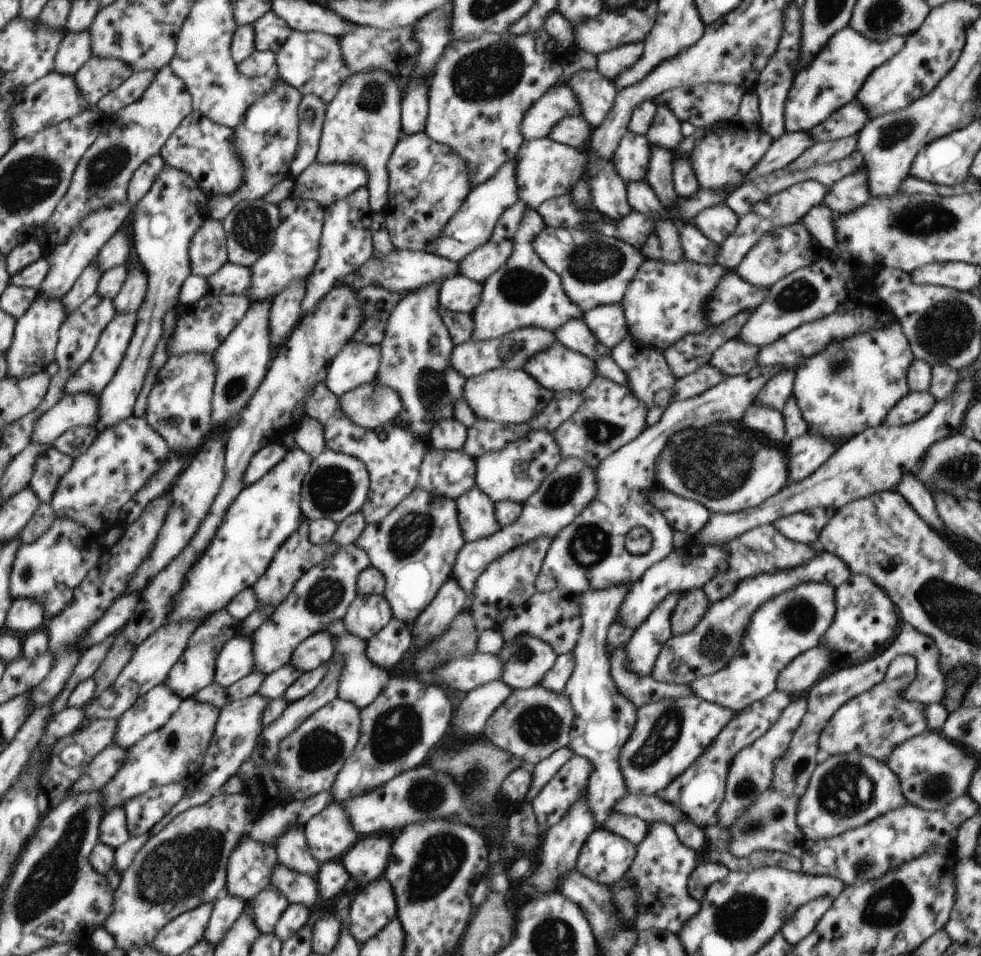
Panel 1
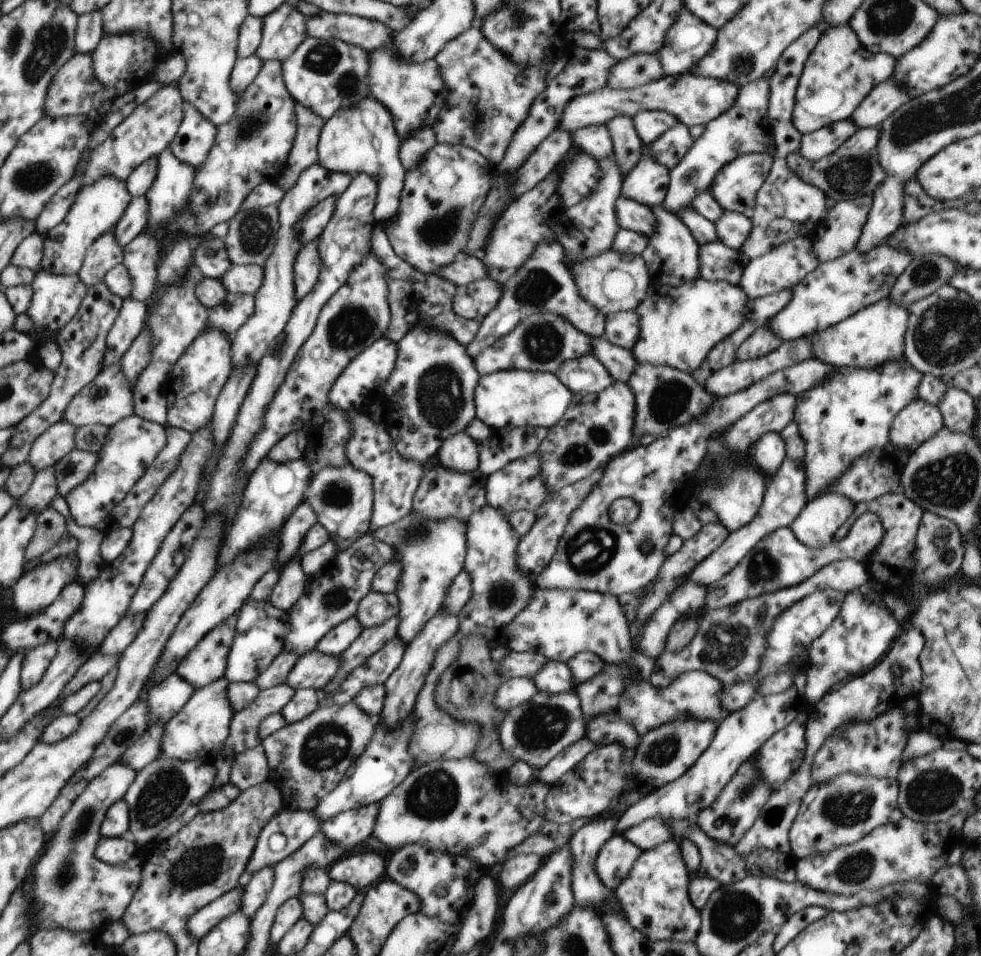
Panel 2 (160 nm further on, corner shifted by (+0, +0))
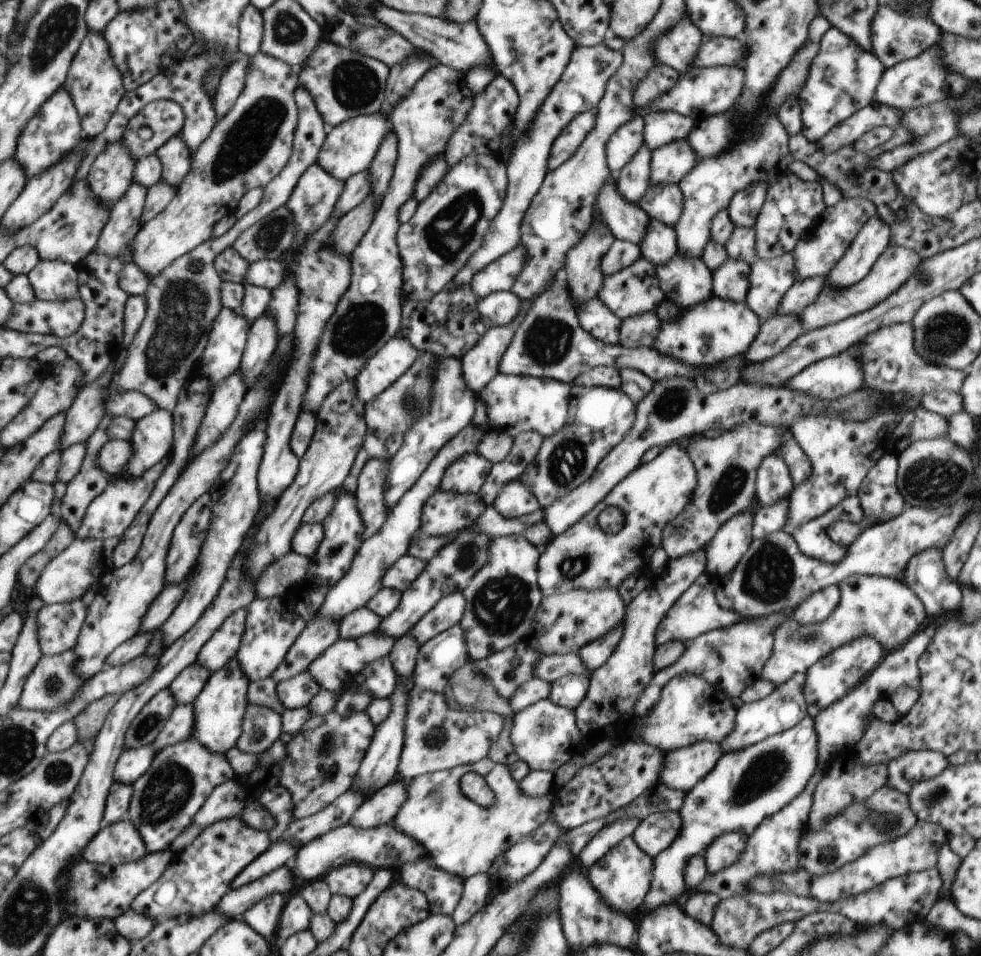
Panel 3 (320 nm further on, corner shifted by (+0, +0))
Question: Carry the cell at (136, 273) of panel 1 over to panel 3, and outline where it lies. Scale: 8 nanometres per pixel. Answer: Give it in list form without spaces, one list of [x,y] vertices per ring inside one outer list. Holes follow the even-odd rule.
[[[261,50],[258,51],[252,58],[247,58],[247,73],[243,91],[241,95],[236,99],[235,105],[231,108],[228,114],[225,114],[214,125],[212,132],[208,135],[208,138],[204,142],[200,143],[200,146],[192,153],[191,156],[191,169],[190,172],[182,179],[182,182],[178,186],[176,196],[172,199],[172,202],[154,218],[144,222],[143,227],[137,232],[137,235],[132,240],[133,253],[130,256],[132,263],[137,264],[152,280],[157,274],[160,274],[167,266],[170,266],[174,260],[178,257],[188,254],[191,250],[194,250],[199,244],[206,242],[206,240],[212,237],[212,230],[214,225],[224,216],[234,213],[237,208],[239,200],[253,188],[265,187],[273,178],[276,178],[280,171],[286,166],[290,155],[292,154],[293,140],[295,137],[295,130],[299,119],[299,110],[294,98],[295,90],[299,86],[299,74],[292,68],[287,62],[280,60],[279,58],[267,55]]]

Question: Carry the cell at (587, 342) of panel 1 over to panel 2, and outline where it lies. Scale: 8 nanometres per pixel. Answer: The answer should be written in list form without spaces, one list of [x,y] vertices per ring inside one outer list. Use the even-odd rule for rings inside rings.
[[[604,336],[591,337],[591,341],[593,342],[592,356],[606,367],[614,381],[628,384],[637,365],[632,351],[608,342]]]

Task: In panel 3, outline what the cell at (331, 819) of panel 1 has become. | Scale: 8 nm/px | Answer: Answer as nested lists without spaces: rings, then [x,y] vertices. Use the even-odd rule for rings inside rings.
[[[389,782],[360,805],[349,823],[360,828],[392,823],[406,799],[406,782]]]

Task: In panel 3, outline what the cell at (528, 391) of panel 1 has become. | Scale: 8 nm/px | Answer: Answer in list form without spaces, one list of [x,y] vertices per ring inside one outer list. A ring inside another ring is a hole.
[[[498,373],[484,387],[478,398],[487,406],[487,415],[495,430],[513,437],[536,431],[545,439],[564,427],[568,420],[571,385],[554,379]]]

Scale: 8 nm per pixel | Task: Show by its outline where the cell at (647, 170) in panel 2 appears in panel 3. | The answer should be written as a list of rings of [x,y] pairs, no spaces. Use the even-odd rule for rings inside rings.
[[[662,185],[661,187],[650,186],[638,206],[644,209],[651,219],[656,219],[674,228],[680,220],[683,211],[683,194],[678,185]]]

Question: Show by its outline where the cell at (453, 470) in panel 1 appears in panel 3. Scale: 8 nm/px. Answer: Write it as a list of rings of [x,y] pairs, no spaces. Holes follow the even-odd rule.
[[[436,490],[426,501],[419,530],[429,537],[446,537],[470,527],[485,511],[478,495],[454,495]]]

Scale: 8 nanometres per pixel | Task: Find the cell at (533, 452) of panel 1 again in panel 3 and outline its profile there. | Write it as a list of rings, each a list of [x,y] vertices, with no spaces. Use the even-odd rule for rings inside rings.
[[[510,481],[501,488],[493,504],[494,508],[507,519],[517,519],[535,513],[542,508],[538,499],[520,482]]]

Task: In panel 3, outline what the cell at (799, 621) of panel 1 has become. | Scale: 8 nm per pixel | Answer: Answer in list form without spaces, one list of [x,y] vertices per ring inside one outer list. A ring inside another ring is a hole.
[[[838,585],[824,587],[801,602],[794,612],[791,612],[791,616],[803,625],[821,623],[834,612],[840,597],[841,590]]]

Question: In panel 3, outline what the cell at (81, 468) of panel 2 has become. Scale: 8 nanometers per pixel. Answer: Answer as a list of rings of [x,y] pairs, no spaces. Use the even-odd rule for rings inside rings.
[[[110,438],[98,455],[99,465],[112,479],[118,477],[127,466],[127,462],[132,458],[133,444],[128,439]]]

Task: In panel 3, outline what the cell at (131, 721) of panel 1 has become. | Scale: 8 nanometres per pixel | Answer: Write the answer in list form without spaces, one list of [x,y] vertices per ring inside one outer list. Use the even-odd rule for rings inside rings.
[[[198,662],[187,666],[170,684],[169,688],[177,706],[193,704],[210,678],[211,672]]]

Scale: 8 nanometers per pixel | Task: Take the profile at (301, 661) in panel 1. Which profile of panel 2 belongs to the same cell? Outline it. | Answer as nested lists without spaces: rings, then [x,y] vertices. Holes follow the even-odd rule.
[[[354,616],[327,632],[314,649],[327,655],[341,655],[362,634],[363,630],[362,624]]]

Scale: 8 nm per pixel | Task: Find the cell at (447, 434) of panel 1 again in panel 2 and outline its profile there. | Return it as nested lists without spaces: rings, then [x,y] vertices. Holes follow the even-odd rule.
[[[456,433],[445,440],[436,458],[445,469],[474,472],[479,468],[478,444],[468,433]]]

